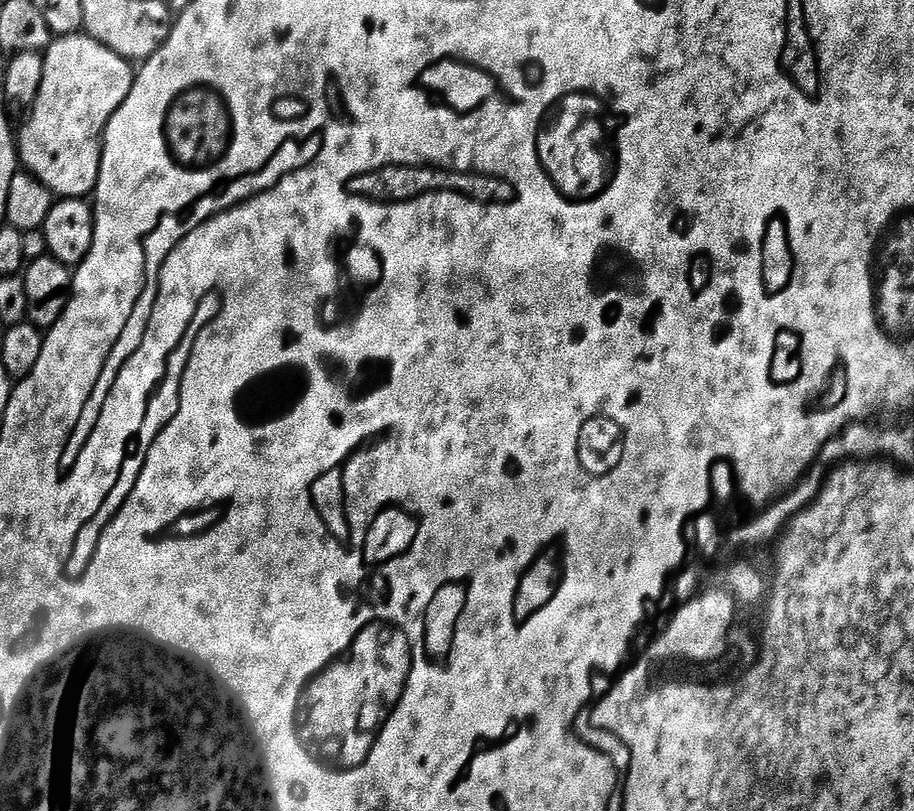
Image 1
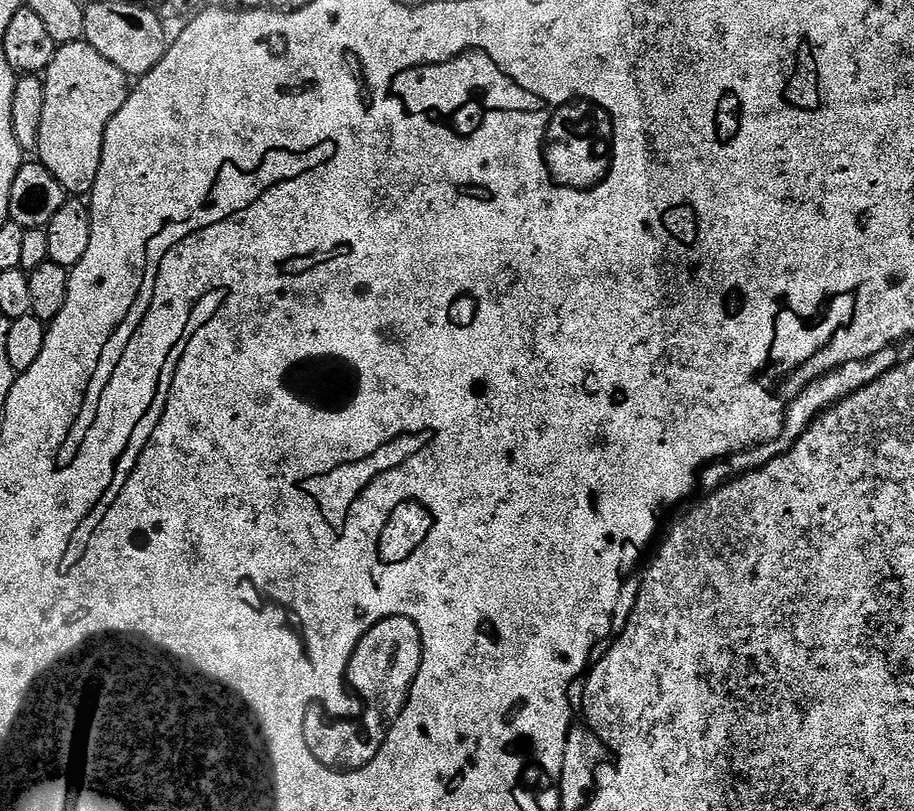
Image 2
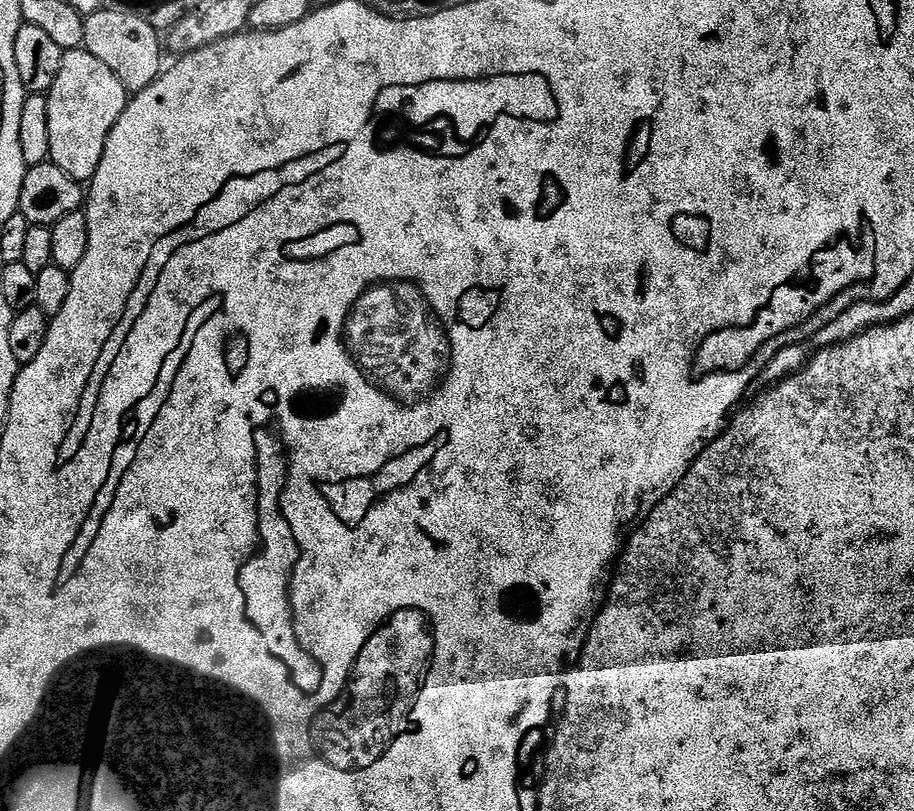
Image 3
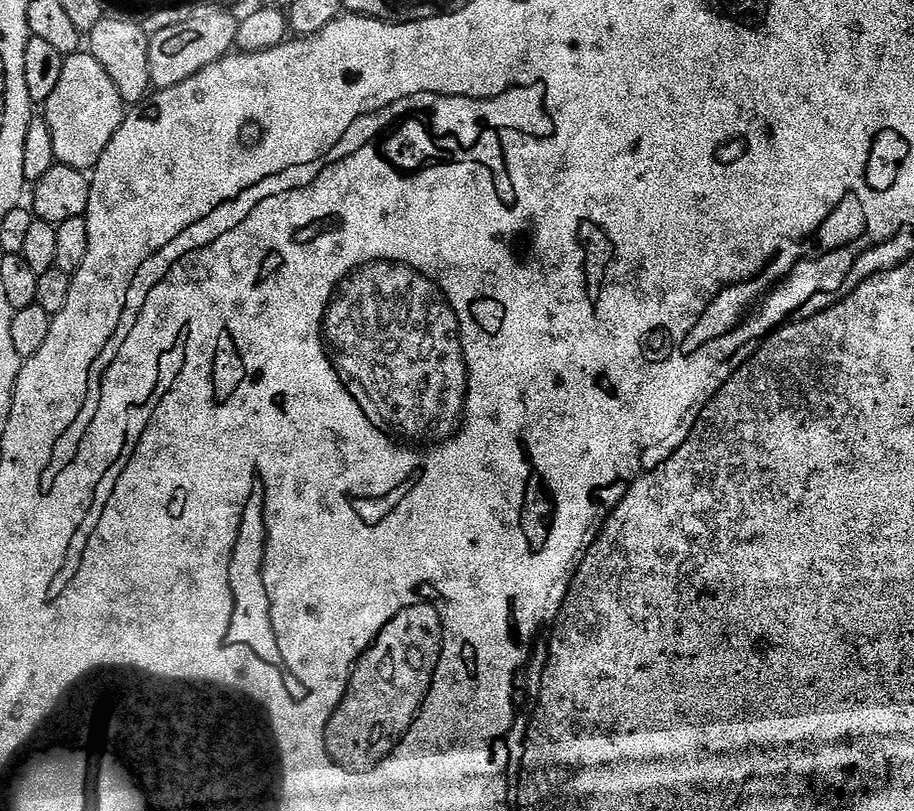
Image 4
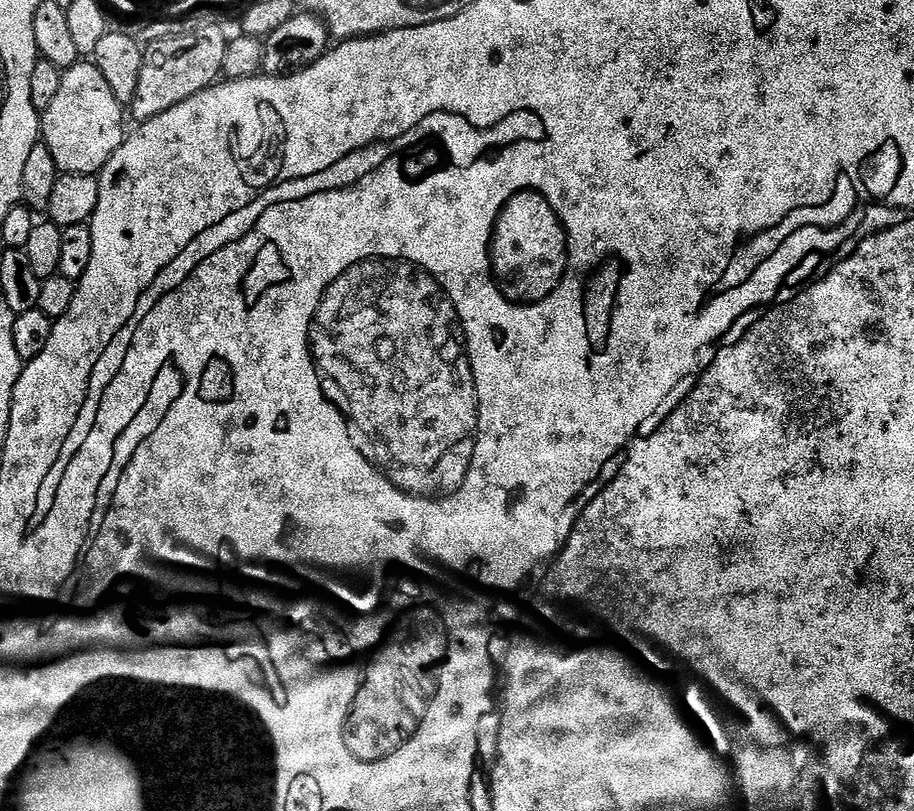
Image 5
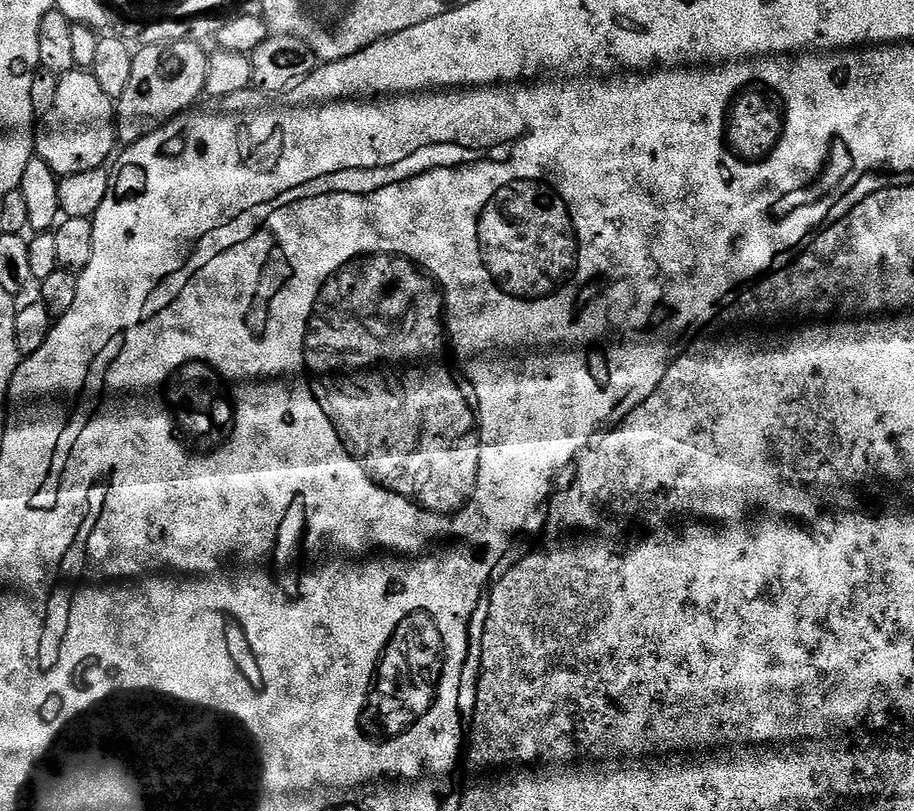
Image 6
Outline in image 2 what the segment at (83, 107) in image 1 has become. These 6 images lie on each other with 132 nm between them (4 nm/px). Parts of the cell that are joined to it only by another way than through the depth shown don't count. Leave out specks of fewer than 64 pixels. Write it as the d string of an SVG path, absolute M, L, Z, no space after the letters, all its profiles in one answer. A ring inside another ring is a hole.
M79 40L57 47L42 79L46 106L42 106L42 130L38 130L35 155L58 178L65 192L76 198L87 197L98 178L108 124L128 101L130 77L114 62L106 62L94 46Z

